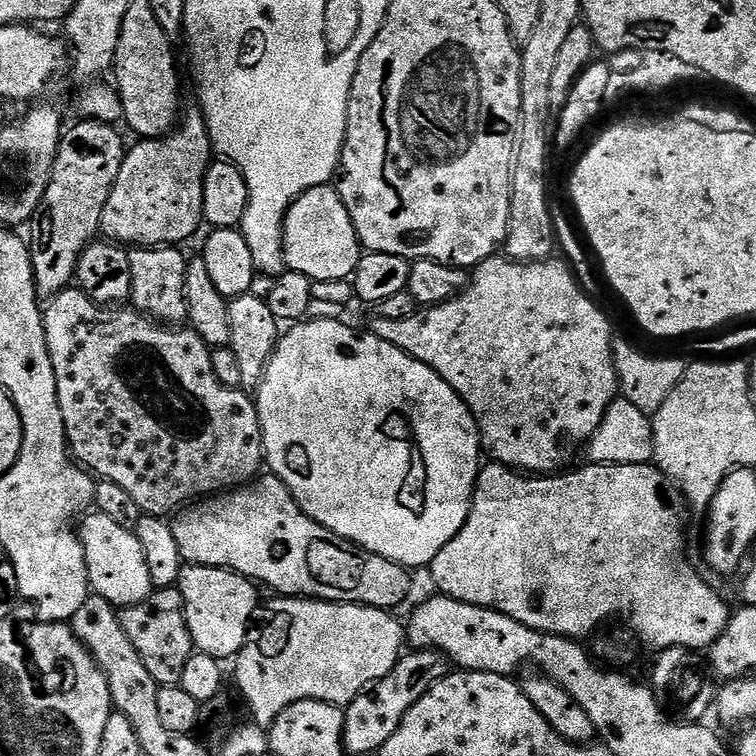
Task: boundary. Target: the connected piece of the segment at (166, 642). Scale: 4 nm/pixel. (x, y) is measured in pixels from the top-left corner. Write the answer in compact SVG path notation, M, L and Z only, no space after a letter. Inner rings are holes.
M179 587L157 588L142 603L119 609L119 614L122 630L126 630L126 638L138 650L138 658L142 658L146 670L150 670L150 678L161 686L179 685L182 670L186 670L186 662L190 662L194 651Z

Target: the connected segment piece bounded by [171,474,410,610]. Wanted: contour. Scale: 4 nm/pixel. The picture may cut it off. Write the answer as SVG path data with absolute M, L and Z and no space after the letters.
M271 474L261 475L259 478L253 480L252 483L244 485L242 488L233 488L230 492L201 498L187 505L183 510L175 513L171 525L174 542L178 542L180 558L184 561L185 565L201 564L207 568L225 568L231 572L236 572L240 576L246 576L253 582L269 584L276 594L284 598L311 598L314 600L328 600L332 604L364 604L367 608L396 610L396 607L399 606L400 608L404 604L404 599L407 596L409 569L402 567L401 564L390 562L378 554L370 554L365 548L359 548L358 545L350 543L346 538L342 538L330 530L326 530L326 526L314 522L314 518L310 518L300 509L298 502L290 494L290 490L286 485Z

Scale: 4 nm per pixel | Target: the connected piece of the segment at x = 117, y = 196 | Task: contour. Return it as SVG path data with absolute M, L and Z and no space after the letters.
M199 110L193 112L185 111L182 119L177 123L176 127L166 136L159 138L144 138L127 149L122 162L122 170L118 170L118 182L114 182L114 190L110 194L110 198L106 198L106 210L102 210L102 222L100 223L100 232L103 239L121 246L139 246L142 248L159 248L161 246L180 246L183 240L188 240L195 234L204 224L204 211L202 210L202 186L206 182L206 170L212 165L214 159L214 136L209 132L206 122L204 121L204 113Z

